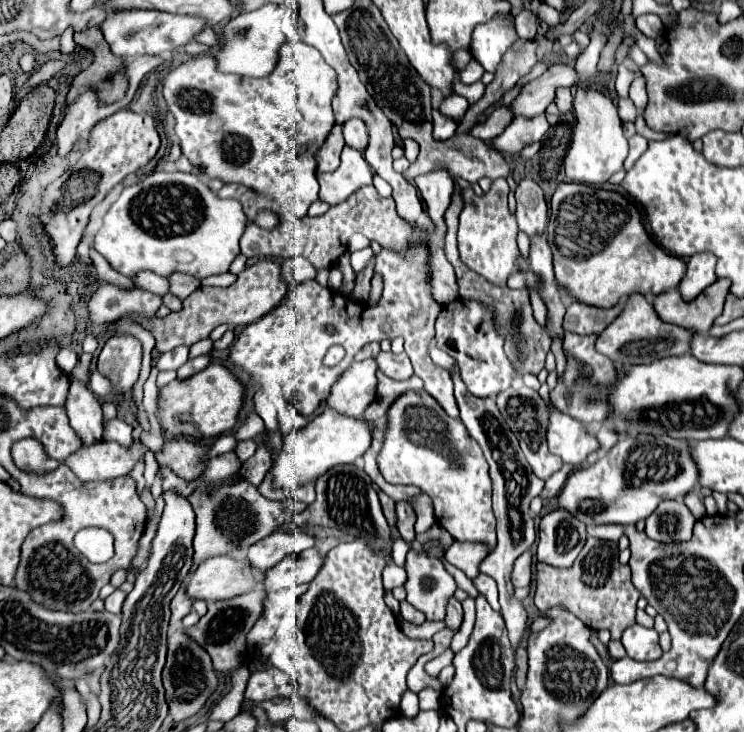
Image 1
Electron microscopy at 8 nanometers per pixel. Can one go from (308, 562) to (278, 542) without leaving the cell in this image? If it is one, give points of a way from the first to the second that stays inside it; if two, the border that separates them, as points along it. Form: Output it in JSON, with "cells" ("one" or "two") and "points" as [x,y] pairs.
{"cells":"two","points":[[264,572],[277,565],[277,563],[282,562],[289,555],[300,555],[303,554],[303,551],[314,548]]}

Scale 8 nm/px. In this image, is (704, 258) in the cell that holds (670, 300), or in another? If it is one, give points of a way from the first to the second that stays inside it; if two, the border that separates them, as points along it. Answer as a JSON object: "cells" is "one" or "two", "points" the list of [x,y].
{"cells":"two","points":[[677,288],[681,297],[686,302],[691,302],[698,298],[707,287],[715,283],[718,278]]}

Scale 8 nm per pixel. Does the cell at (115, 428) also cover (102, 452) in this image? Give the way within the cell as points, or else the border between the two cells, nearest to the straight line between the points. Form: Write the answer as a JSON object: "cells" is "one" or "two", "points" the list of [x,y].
{"cells":"two","points":[[102,440],[108,442],[114,441],[115,443],[118,443],[119,445],[122,445],[123,447],[126,447],[128,449],[130,449],[134,443]]}

